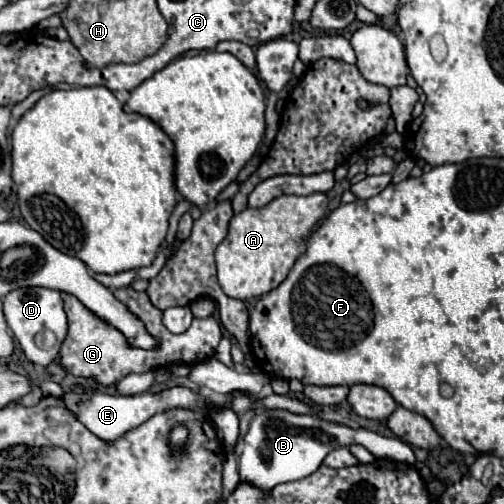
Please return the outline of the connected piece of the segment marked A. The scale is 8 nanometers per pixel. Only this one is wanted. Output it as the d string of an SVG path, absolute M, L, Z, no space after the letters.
M311 193L305 197L281 195L265 207L247 207L233 215L229 233L215 251L217 281L227 297L253 299L275 289L291 271L299 255L307 247L307 237L319 219L325 215L329 199L325 193Z

